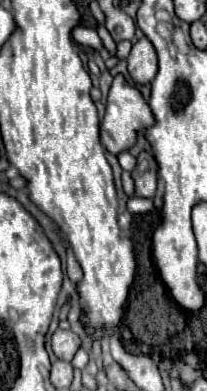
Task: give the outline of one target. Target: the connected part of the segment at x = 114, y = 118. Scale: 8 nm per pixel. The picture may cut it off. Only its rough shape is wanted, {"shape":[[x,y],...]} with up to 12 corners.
{"shape":[[112,80],[100,126],[102,144],[120,154],[154,124],[142,94]]}

